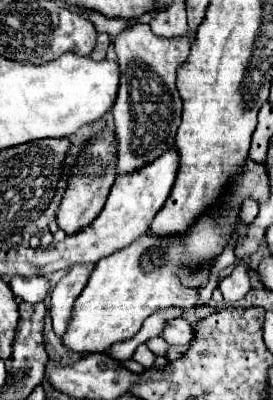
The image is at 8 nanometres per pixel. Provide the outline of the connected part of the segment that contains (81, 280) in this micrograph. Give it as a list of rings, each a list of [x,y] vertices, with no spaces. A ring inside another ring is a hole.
[[[73,265],[69,273],[53,287],[51,291],[51,319],[53,319],[53,331],[61,337],[67,329],[67,321],[73,311],[73,303],[79,297],[79,293],[85,289],[95,265]]]

